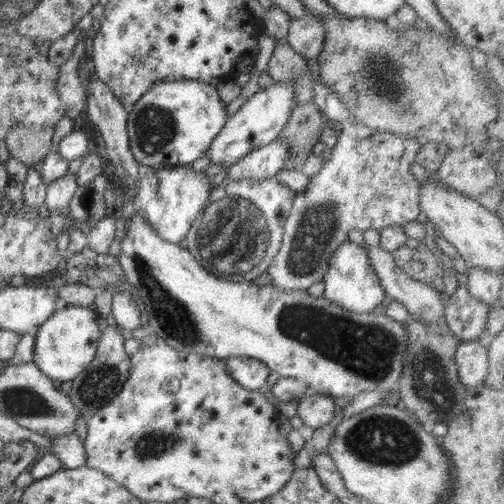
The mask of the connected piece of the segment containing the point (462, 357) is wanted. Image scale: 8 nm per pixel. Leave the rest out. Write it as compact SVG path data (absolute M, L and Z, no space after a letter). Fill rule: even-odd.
M486 340L460 342L455 352L459 381L467 388L484 383L488 372Z

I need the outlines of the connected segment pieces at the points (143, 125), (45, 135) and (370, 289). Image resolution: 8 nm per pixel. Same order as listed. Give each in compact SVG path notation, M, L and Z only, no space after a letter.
M181 79L174 82L158 82L148 92L144 93L136 102L134 110L127 120L127 135L129 147L134 158L142 166L176 166L194 162L197 158L205 156L208 147L219 134L226 120L230 118L226 106L218 95L216 83L204 83Z
M12 126L5 136L5 143L11 156L28 168L38 167L50 152L54 130L50 127L37 131L32 127Z
M345 240L332 255L328 270L322 278L324 293L328 300L342 305L342 308L352 312L368 313L387 296L380 284L379 276L374 272L365 247L360 247L350 240Z

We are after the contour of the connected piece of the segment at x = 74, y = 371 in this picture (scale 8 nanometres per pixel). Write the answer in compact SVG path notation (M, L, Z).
M66 306L63 310L54 311L54 314L48 318L48 321L34 334L34 360L38 368L53 380L62 382L76 378L85 368L94 360L96 356L99 338L101 337L98 314L92 308L79 306Z

